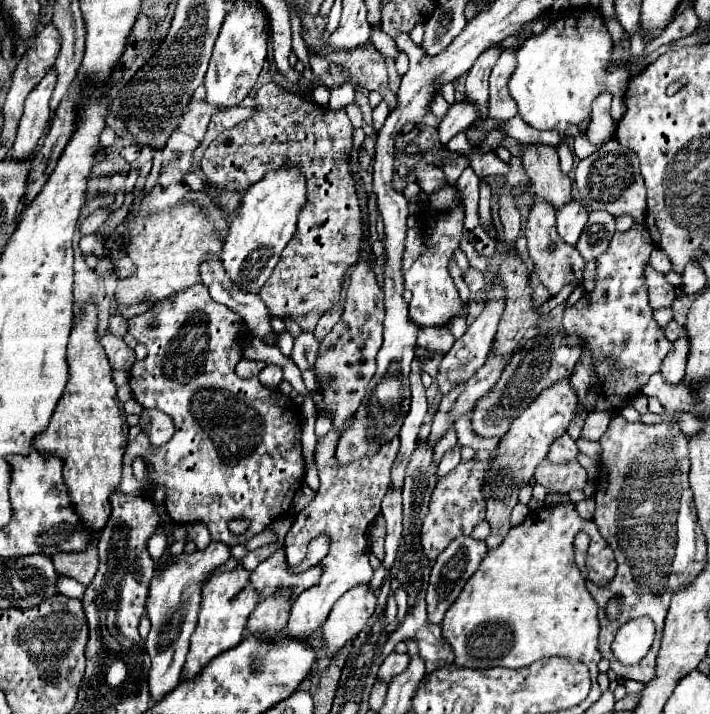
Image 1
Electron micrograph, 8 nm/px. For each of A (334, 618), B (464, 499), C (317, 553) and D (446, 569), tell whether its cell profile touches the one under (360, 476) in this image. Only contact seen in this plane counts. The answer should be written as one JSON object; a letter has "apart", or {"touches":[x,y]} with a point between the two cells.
{"A":{"touches":[340,597]},"B":"apart","C":{"touches":[308,544]},"D":"apart"}

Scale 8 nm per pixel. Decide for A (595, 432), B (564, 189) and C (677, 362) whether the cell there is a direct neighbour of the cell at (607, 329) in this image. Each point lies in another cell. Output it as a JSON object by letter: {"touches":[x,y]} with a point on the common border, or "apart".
{"A":{"touches":[601,410]},"B":"apart","C":{"touches":[665,356]}}

